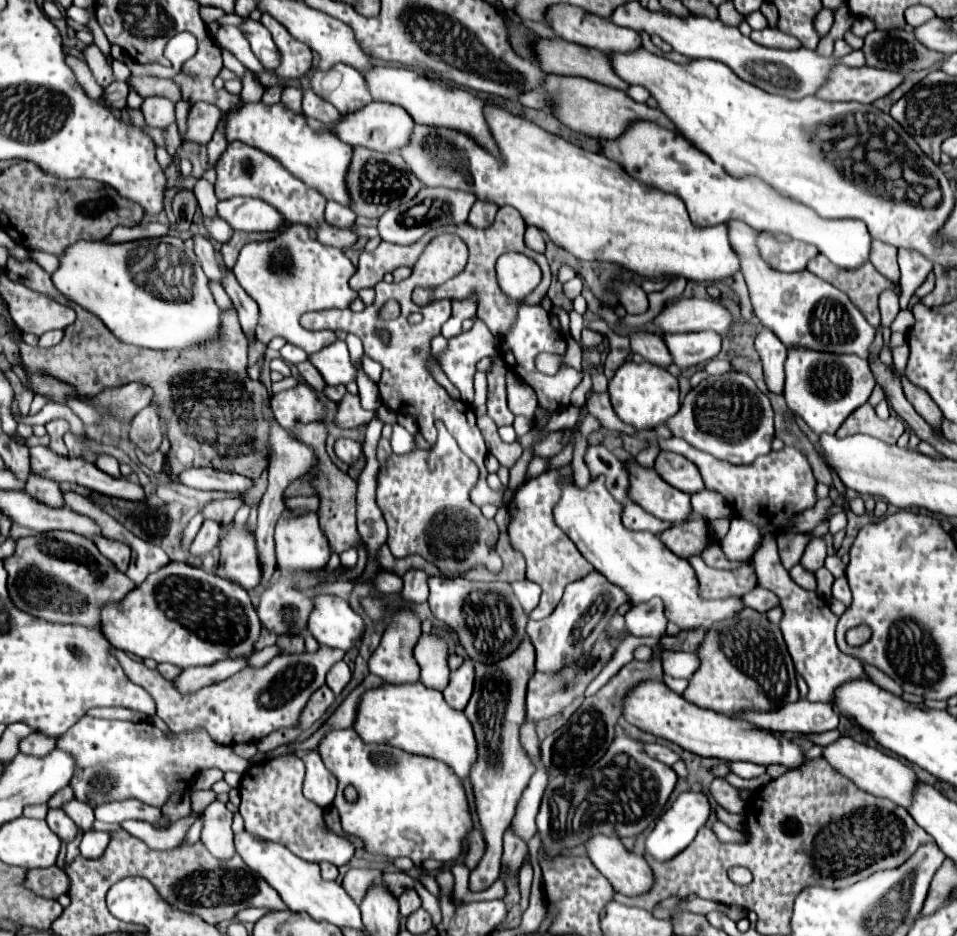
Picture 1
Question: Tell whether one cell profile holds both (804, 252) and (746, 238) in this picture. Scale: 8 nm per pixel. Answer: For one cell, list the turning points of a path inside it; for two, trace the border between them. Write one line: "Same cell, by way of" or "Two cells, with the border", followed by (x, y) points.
Two cells, with the border (758, 232), (756, 242), (759, 255), (774, 270), (792, 273), (807, 269)

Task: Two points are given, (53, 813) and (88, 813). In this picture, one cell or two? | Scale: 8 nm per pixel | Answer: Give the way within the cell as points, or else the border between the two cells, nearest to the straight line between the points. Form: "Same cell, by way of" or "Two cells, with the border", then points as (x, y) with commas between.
Two cells, with the border (62, 808), (62, 810), (64, 810), (64, 812), (76, 823), (76, 826), (78, 826), (79, 831)

